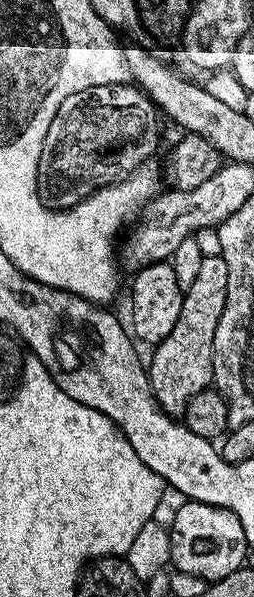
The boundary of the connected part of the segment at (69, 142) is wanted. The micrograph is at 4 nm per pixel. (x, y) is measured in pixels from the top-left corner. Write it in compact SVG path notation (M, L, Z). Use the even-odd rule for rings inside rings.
M93 86L84 92L76 92L60 104L52 124L48 124L48 136L44 136L44 148L38 161L38 194L42 203L51 210L68 210L84 201L94 191L121 182L141 166L147 165L158 146L159 111L153 102L136 86Z

